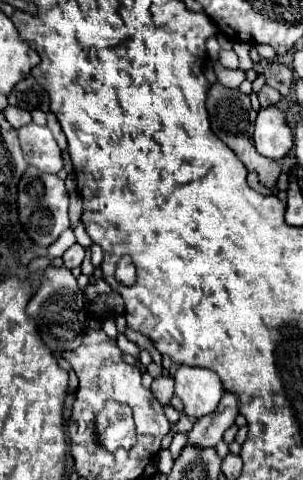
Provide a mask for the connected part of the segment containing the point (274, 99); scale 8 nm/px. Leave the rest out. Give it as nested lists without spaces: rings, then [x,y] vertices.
[[[264,86],[258,92],[258,98],[260,98],[260,106],[274,106],[282,102],[282,94],[278,94],[278,90],[274,90],[272,86]]]

